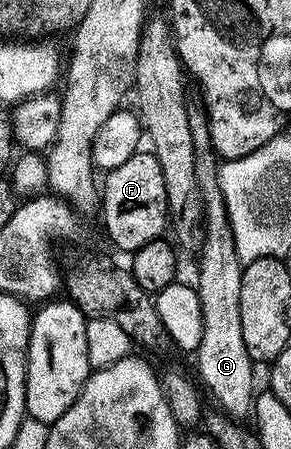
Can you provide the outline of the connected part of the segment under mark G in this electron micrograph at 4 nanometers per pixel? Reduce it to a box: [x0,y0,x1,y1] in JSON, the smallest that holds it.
[187,103,256,418]

